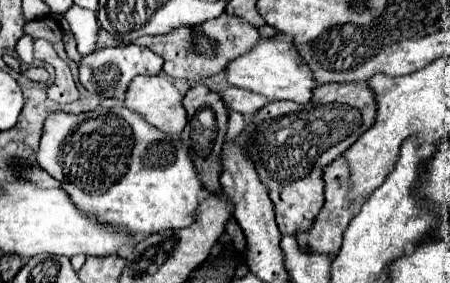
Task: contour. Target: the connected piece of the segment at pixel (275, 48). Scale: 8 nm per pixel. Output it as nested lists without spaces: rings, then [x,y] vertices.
[[[278,33],[270,39],[260,39],[258,45],[242,55],[242,59],[236,59],[226,67],[226,77],[234,87],[250,89],[254,93],[266,95],[272,101],[296,101],[296,103],[310,103],[312,91],[316,87],[316,79],[306,65],[306,61],[298,55],[294,49],[292,35]]]

